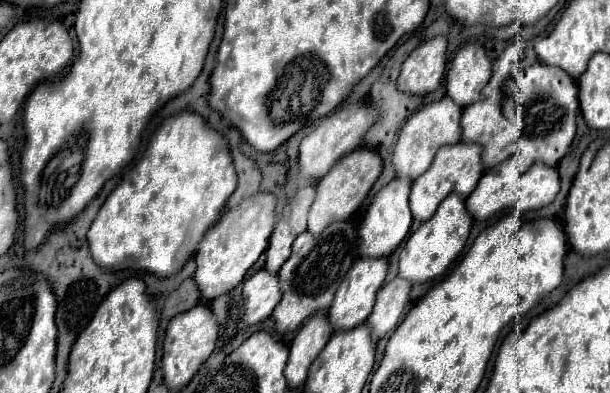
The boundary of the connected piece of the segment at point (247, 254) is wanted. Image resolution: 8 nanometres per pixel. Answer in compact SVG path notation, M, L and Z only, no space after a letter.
M256 193L244 199L238 207L228 209L214 227L210 227L196 251L194 281L204 301L212 301L218 295L234 289L246 275L246 271L258 261L260 253L268 247L268 237L276 223L276 197L272 193Z

